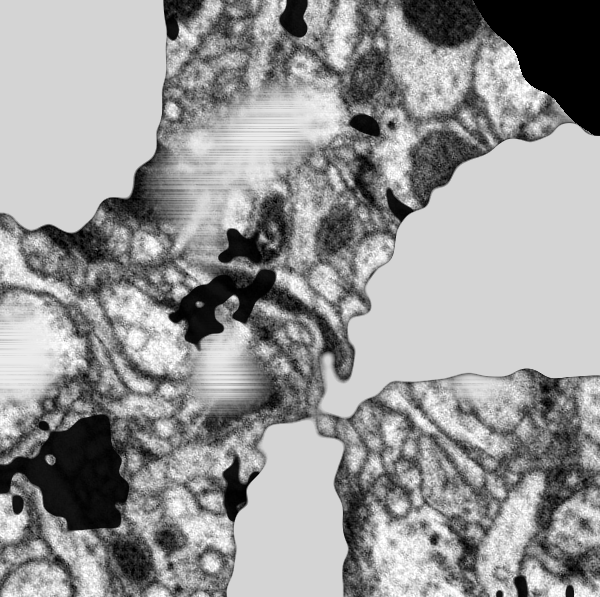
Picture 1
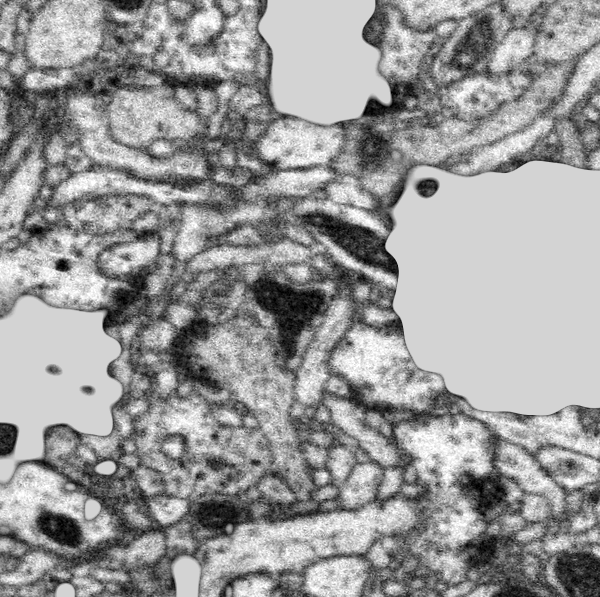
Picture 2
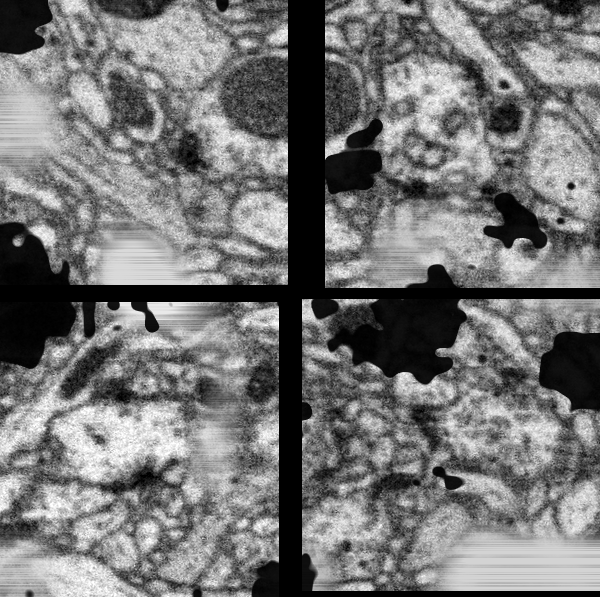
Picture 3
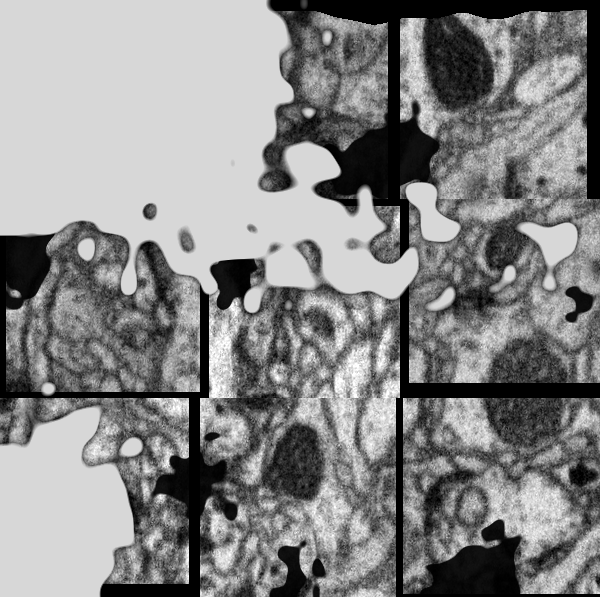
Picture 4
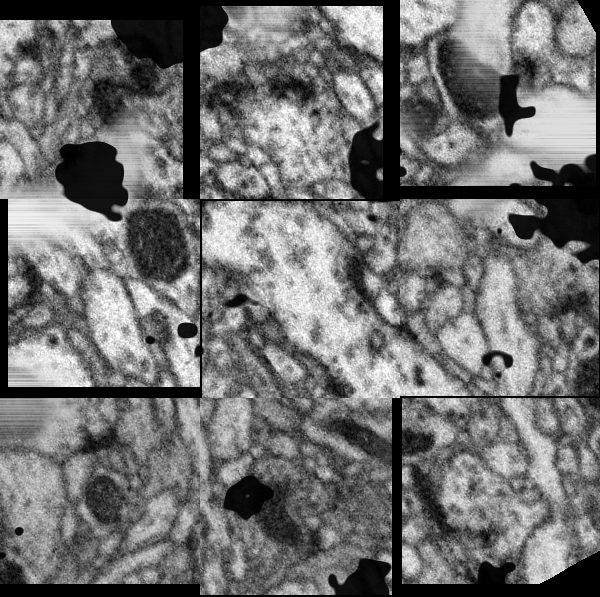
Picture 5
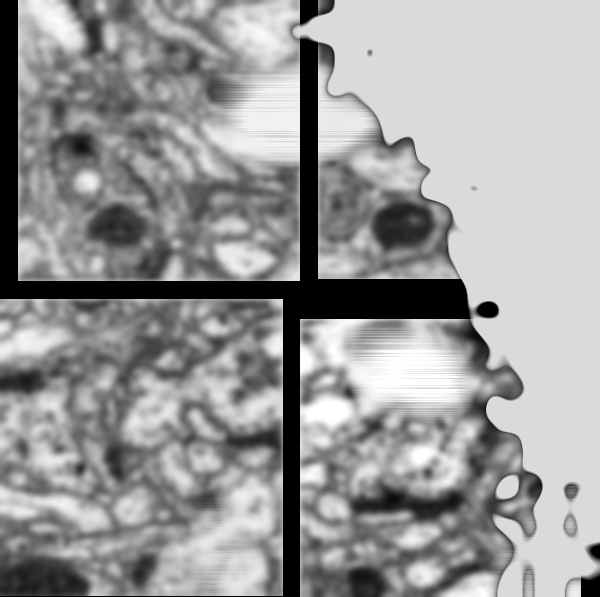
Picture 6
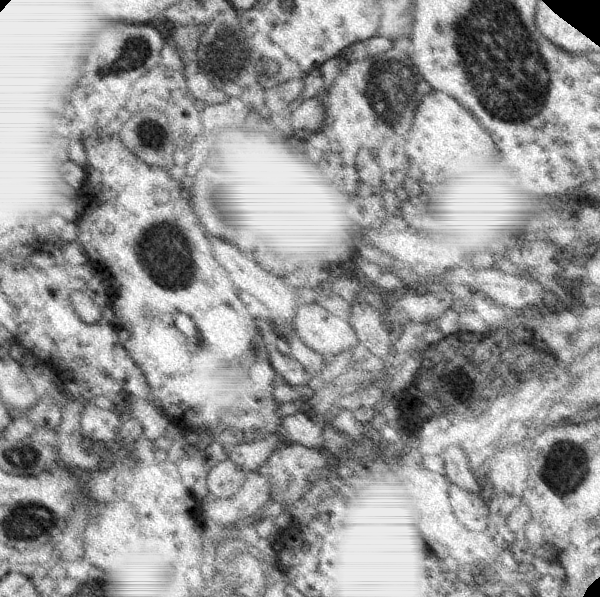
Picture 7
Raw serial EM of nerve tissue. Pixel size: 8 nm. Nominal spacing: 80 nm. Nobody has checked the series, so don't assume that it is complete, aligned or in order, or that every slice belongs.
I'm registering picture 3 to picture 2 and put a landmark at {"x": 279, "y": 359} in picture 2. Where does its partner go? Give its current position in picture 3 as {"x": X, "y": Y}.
{"x": 233, "y": 454}

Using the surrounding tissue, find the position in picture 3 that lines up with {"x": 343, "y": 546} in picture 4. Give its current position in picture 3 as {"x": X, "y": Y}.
{"x": 458, "y": 273}

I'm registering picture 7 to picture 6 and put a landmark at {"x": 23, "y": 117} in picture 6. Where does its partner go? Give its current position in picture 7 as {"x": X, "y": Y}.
{"x": 592, "y": 361}

